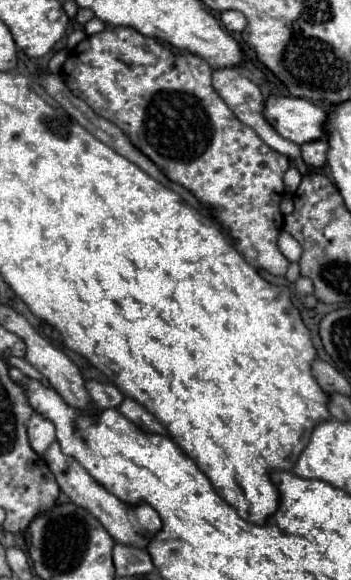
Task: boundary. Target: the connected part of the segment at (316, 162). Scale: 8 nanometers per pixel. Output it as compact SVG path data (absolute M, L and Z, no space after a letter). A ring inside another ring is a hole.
M325 140L303 144L301 150L303 150L303 160L307 166L311 166L311 168L323 168L325 166L327 150L329 150L329 144Z

